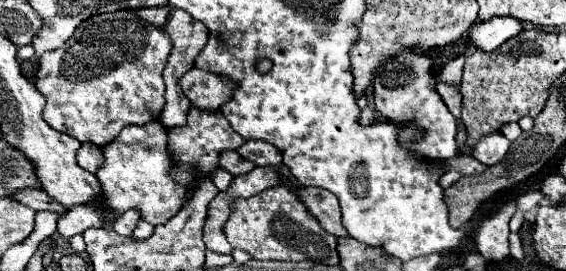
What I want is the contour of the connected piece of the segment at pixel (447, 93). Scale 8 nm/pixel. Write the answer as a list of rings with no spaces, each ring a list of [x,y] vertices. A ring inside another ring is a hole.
[[[437,83],[437,93],[445,99],[445,105],[455,115],[459,123],[459,131],[465,133],[465,125],[461,123],[461,93],[453,85],[447,85],[447,83]]]

